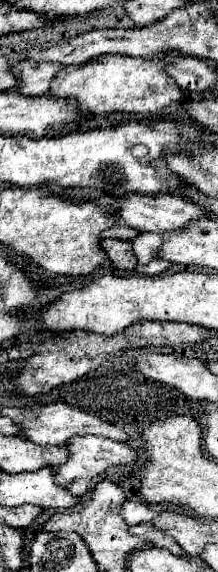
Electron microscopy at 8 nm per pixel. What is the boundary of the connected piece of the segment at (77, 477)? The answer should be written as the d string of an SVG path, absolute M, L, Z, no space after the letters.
M87 435L87 437L73 437L67 443L67 449L71 453L69 461L65 465L53 467L53 471L57 471L57 483L65 485L73 495L85 495L89 491L89 487L109 469L109 467L131 467L135 463L141 461L141 451L127 445L127 443L119 443L113 439L105 439L105 437L97 437L97 435Z

